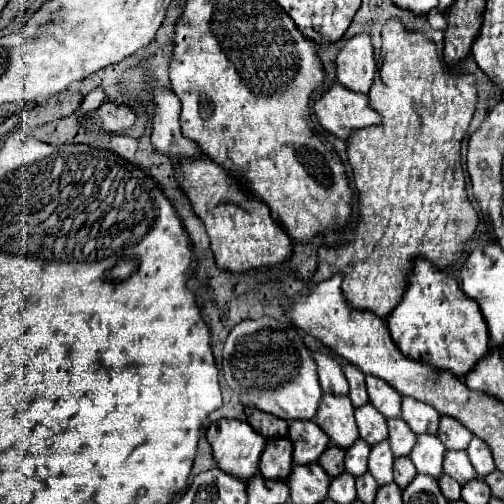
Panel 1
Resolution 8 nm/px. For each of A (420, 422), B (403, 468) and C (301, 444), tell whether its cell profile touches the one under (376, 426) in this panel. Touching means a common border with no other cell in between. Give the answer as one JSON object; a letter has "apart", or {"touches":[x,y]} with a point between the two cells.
{"A":"apart","B":"apart","C":"apart"}

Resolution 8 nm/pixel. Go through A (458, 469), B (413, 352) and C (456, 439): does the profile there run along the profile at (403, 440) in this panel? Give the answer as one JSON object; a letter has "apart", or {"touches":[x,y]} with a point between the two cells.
{"A":"apart","B":"apart","C":"apart"}

